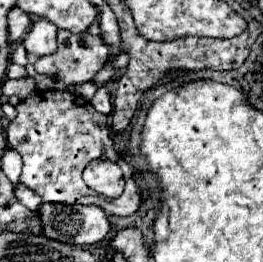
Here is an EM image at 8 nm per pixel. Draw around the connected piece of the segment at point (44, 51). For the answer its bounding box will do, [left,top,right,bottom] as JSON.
[21,18,57,56]

